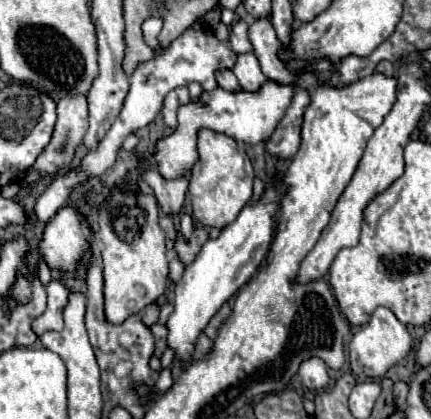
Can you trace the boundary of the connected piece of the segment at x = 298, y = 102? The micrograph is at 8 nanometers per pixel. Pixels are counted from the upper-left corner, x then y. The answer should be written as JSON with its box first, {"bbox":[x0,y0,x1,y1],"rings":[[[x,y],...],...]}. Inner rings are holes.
{"bbox":[266,92,308,160],"rings":[[[296,92],[284,118],[278,122],[272,136],[266,140],[266,152],[278,160],[288,160],[300,146],[300,124],[304,108],[308,106],[308,94]]]}

